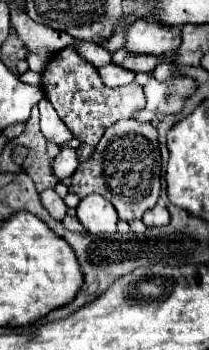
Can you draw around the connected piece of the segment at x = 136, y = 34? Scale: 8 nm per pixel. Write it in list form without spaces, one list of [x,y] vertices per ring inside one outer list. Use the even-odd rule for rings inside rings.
[[[144,19],[130,25],[124,37],[124,49],[132,55],[162,57],[180,45],[180,27],[164,27]]]

